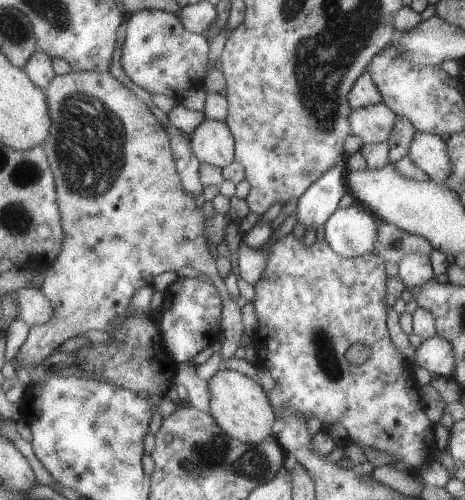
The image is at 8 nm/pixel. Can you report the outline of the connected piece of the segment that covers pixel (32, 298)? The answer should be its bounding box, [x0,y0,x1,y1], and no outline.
[16,287,54,328]

